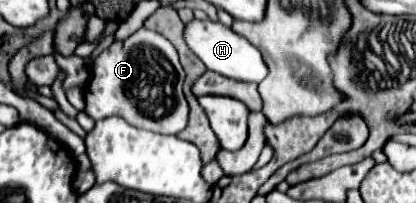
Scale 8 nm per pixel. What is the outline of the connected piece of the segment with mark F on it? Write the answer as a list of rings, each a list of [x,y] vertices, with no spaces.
[[[141,27],[123,43],[115,41],[95,59],[93,77],[85,87],[85,113],[93,121],[117,115],[139,129],[177,135],[189,123],[183,81],[185,71],[173,43],[163,35]]]

